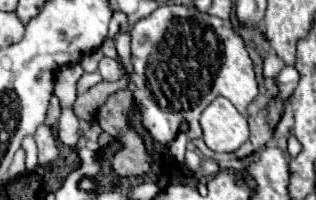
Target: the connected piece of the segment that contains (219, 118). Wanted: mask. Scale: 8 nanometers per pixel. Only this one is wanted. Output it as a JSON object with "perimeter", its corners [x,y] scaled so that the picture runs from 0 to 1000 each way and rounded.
{"perimeter":[[[687,480],[636,560],[649,720],[680,760],[737,760],[788,690],[782,590],[706,480]]]}

